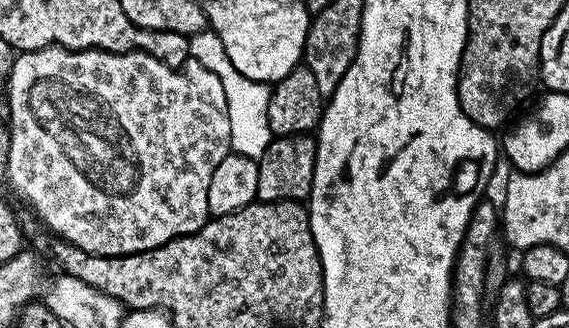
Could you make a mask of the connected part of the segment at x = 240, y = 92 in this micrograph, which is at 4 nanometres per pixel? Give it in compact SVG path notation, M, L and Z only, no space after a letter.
M211 28L189 37L188 52L195 61L202 63L210 72L214 72L218 80L222 80L222 92L226 92L227 112L230 116L231 153L258 160L266 152L274 137L271 128L268 127L272 86L242 76L242 72L238 72L238 68L230 64L230 56L226 56L226 48L222 48L222 40Z

